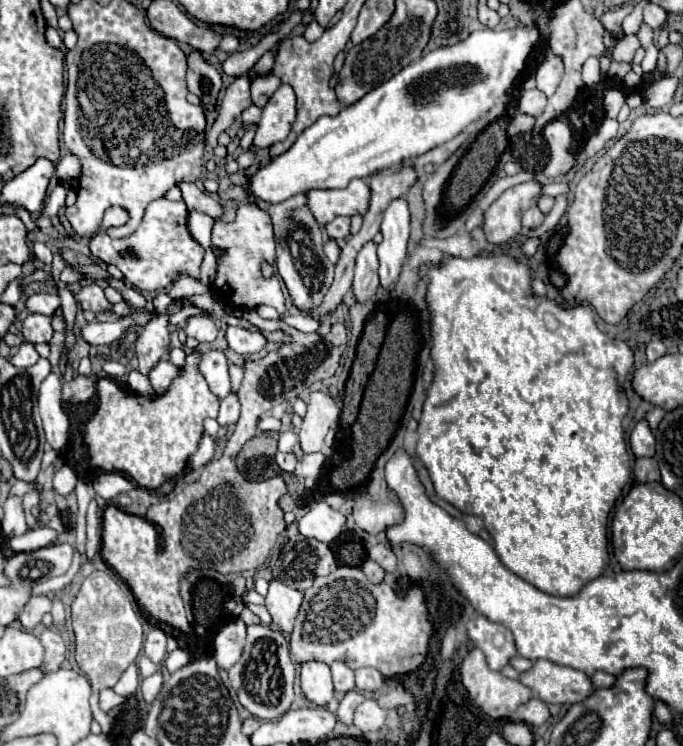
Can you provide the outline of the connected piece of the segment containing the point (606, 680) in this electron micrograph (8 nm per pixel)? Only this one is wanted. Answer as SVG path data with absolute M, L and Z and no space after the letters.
M594 672L594 674L590 676L590 680L592 680L592 684L594 684L596 688L610 688L616 678L614 678L612 674L608 674L608 672Z

